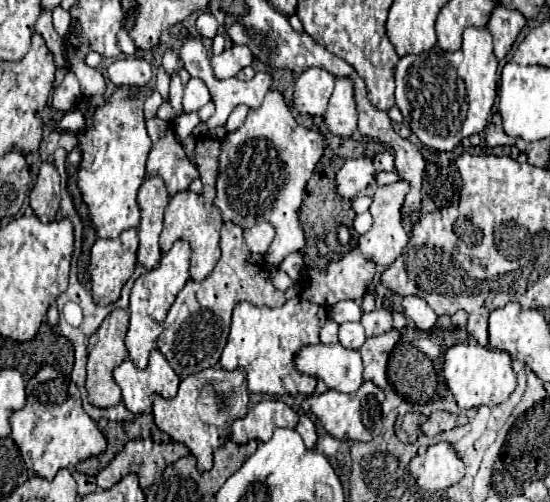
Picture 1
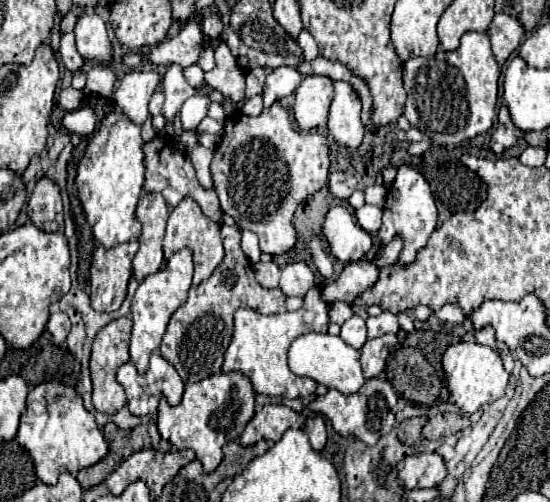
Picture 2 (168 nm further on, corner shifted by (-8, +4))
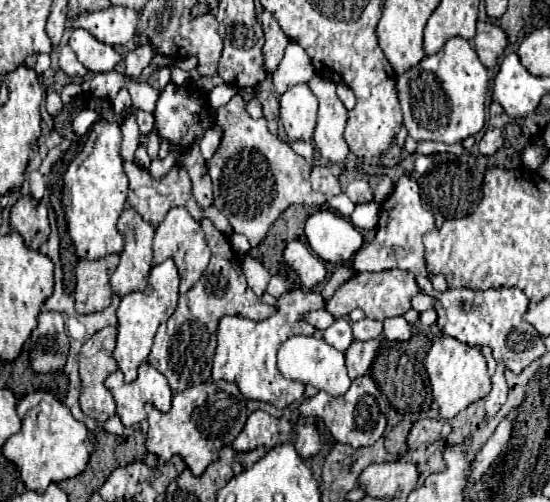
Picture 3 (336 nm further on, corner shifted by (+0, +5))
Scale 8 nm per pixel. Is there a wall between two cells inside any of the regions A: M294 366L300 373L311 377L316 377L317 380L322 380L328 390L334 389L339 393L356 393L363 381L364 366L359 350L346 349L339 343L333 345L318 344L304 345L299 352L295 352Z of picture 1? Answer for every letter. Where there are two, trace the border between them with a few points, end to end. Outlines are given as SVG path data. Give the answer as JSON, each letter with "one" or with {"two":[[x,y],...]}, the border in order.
{"A":"one"}

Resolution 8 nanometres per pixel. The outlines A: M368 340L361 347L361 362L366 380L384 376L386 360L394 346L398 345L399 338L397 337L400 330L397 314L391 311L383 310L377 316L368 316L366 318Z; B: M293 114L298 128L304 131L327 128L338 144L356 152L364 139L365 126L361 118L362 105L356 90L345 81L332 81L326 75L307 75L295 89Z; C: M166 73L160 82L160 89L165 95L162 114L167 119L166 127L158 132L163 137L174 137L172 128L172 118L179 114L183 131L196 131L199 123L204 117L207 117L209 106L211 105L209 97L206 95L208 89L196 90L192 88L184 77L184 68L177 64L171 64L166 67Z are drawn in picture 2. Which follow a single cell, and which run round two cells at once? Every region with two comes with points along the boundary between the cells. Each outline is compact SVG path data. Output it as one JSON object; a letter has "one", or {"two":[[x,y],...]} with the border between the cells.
{"A":{"two":[[395,334],[381,334],[368,339]]},"B":{"two":[[334,82],[333,96],[329,104],[326,120],[327,127]]},"C":{"two":[[205,95],[197,93],[190,96],[181,105],[179,113]]}}

